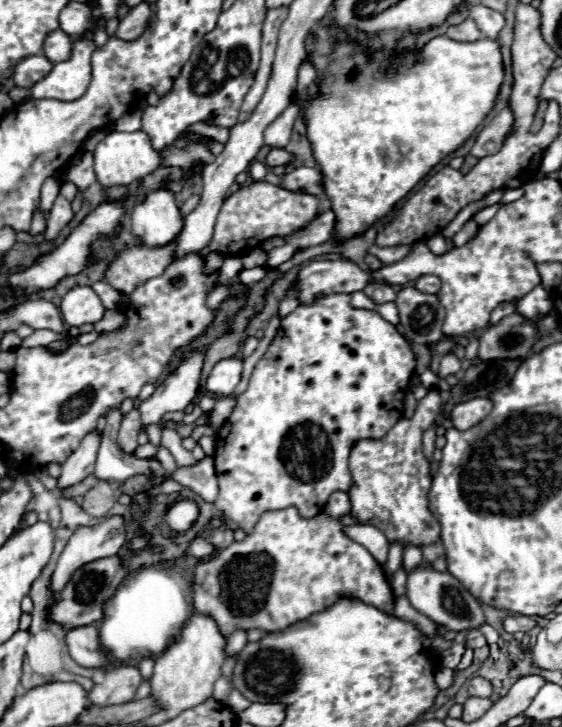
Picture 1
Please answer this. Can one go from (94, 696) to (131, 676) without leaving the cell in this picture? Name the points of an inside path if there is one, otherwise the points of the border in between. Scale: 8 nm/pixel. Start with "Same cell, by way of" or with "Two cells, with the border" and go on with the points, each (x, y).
Same cell, by way of (111, 686)

